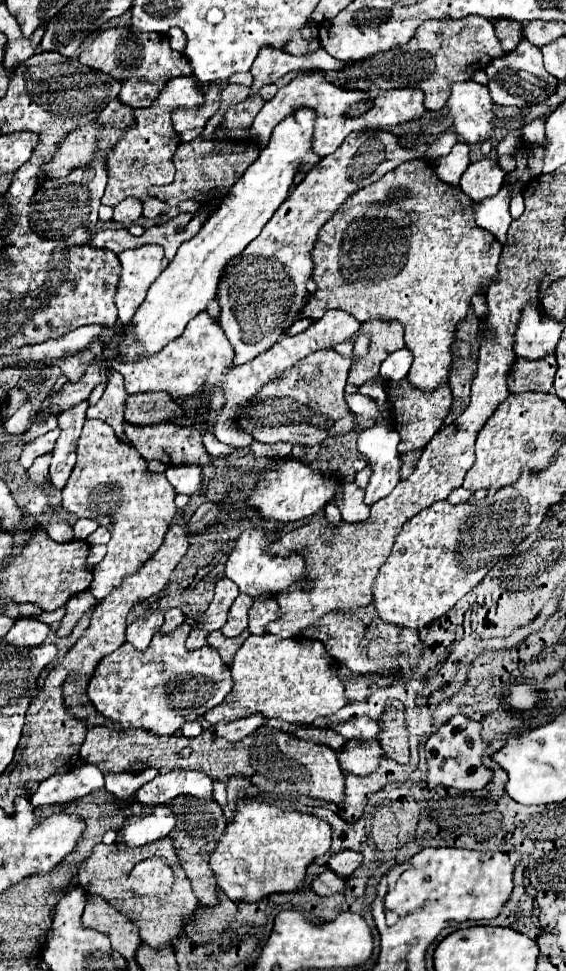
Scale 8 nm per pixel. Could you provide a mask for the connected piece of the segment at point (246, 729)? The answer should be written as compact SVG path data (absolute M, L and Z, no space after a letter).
M256 713L256 715L250 715L246 719L236 719L236 721L228 721L228 723L216 723L212 727L212 733L220 735L220 737L232 741L232 743L236 743L242 737L250 735L252 731L256 731L262 723L264 723L264 717Z

